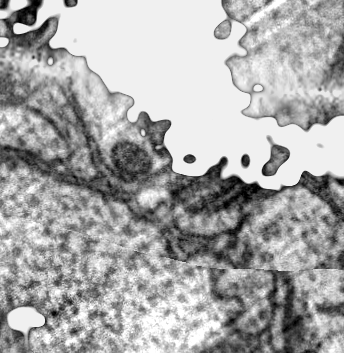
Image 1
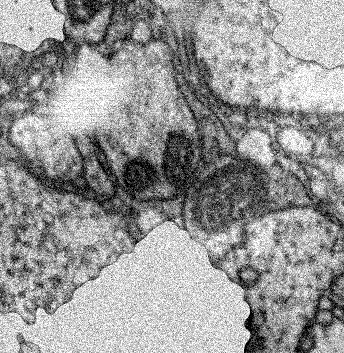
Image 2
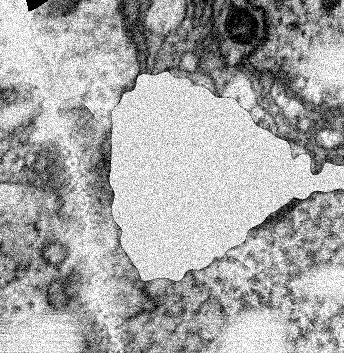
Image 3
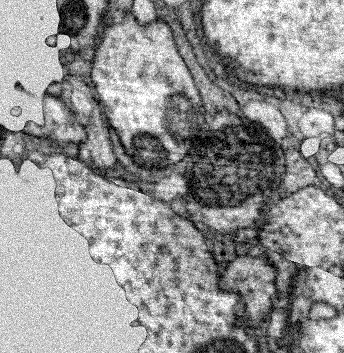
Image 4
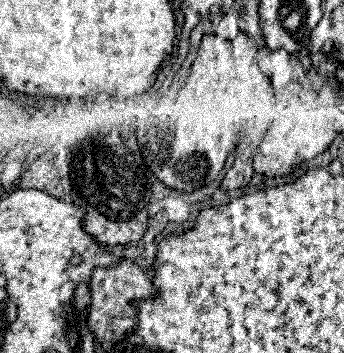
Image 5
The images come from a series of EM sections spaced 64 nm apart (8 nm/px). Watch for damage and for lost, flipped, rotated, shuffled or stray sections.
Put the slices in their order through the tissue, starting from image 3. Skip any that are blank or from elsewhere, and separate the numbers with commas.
3, 2, 5, 1, 4

